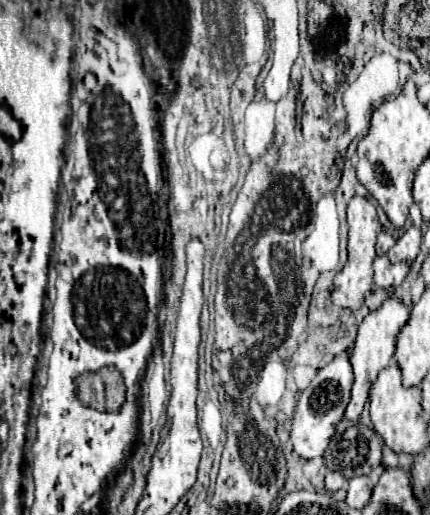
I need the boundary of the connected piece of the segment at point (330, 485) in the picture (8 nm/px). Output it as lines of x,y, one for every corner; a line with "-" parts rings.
330,471
330,473
326,475
326,489
328,489
328,491
338,491
338,489
342,489
344,485
346,485
346,479
344,479
342,473

